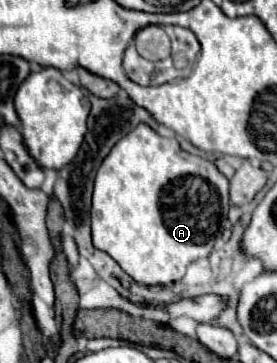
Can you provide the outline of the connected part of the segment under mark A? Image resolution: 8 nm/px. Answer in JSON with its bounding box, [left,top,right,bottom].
[90,125,228,285]

